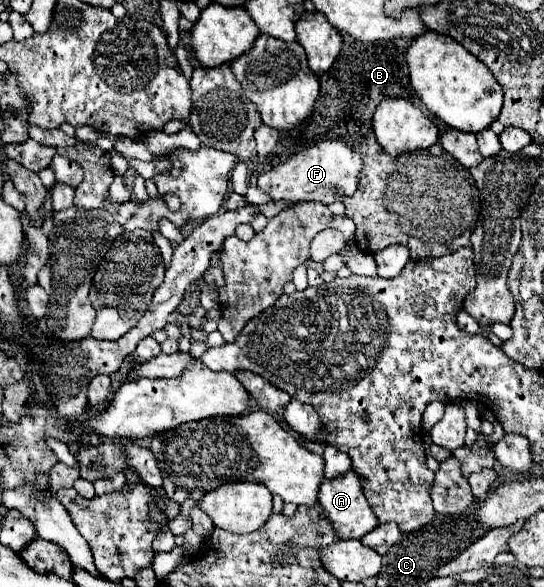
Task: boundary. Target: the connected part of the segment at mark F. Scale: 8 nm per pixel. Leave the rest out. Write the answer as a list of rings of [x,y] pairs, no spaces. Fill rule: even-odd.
[[[319,141],[311,147],[301,149],[293,157],[289,157],[285,163],[277,165],[269,173],[263,173],[257,181],[257,187],[265,191],[273,201],[285,199],[289,203],[301,203],[301,201],[321,201],[321,203],[333,203],[345,195],[351,195],[351,191],[357,189],[359,173],[361,173],[361,157],[355,153],[353,147],[349,147],[343,141]]]

